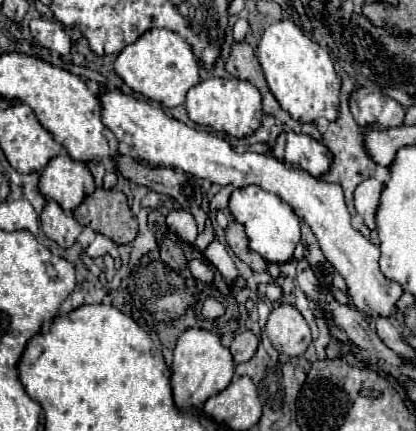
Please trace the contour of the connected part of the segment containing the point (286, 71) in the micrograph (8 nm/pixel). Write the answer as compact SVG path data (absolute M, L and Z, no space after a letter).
M286 20L272 22L258 44L258 60L274 98L296 122L316 124L320 118L326 118L328 122L338 120L342 80L334 70L328 50L306 38L296 24Z

